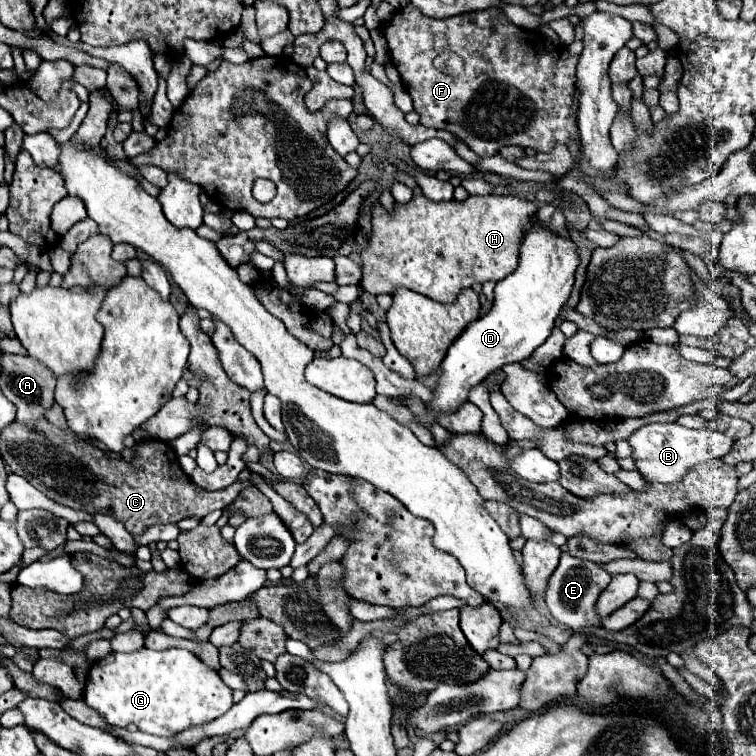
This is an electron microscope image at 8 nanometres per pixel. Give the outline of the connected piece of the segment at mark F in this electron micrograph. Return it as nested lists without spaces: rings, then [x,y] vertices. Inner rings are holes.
[[[411,4],[405,6],[403,10],[397,10],[391,18],[391,22],[387,22],[383,26],[383,34],[389,42],[389,52],[391,52],[391,60],[395,64],[395,68],[401,72],[401,78],[403,78],[403,84],[407,88],[407,92],[411,94],[413,98],[413,104],[415,104],[415,110],[417,114],[421,116],[421,124],[427,126],[427,128],[441,128],[441,130],[447,130],[451,134],[455,134],[459,140],[463,140],[475,154],[479,156],[493,156],[497,154],[503,146],[509,146],[509,144],[517,144],[517,146],[531,146],[535,148],[537,152],[549,152],[557,142],[563,142],[567,144],[571,136],[577,134],[577,124],[575,124],[575,116],[573,116],[573,92],[575,92],[575,82],[577,82],[577,74],[575,74],[575,68],[577,68],[577,56],[571,56],[565,48],[559,48],[559,50],[545,50],[541,46],[545,46],[543,42],[543,36],[537,32],[537,30],[525,30],[525,28],[519,28],[515,26],[513,22],[507,20],[507,16],[503,14],[501,8],[487,8],[487,10],[475,10],[475,12],[465,12],[465,14],[457,14],[457,16],[449,16],[449,18],[429,18],[421,12],[417,12]]]

